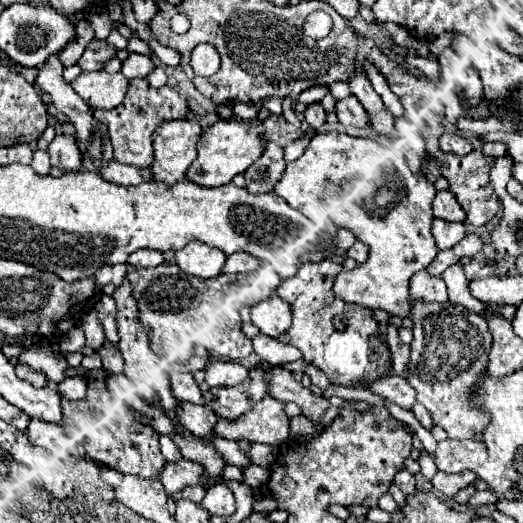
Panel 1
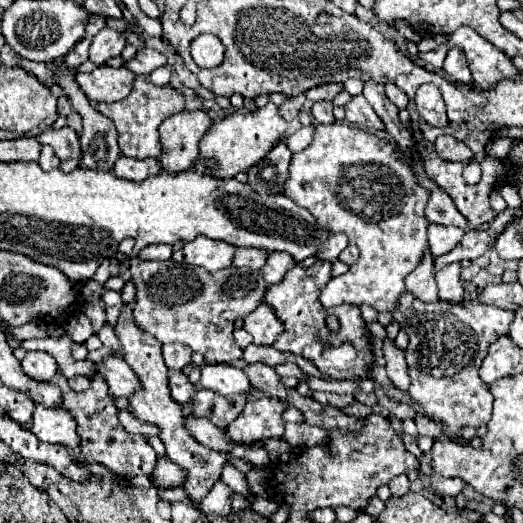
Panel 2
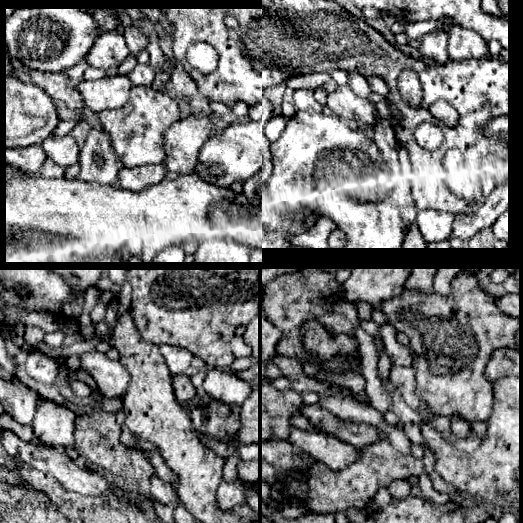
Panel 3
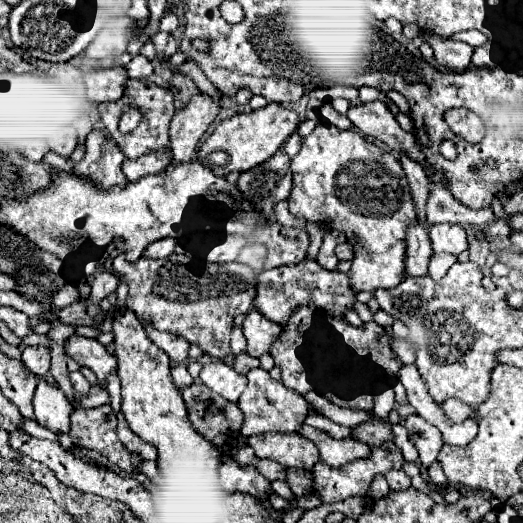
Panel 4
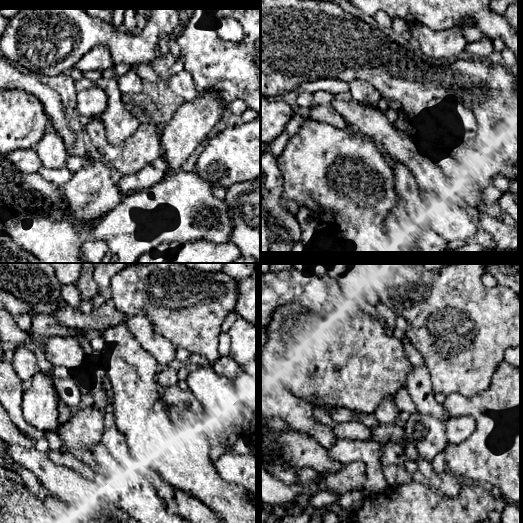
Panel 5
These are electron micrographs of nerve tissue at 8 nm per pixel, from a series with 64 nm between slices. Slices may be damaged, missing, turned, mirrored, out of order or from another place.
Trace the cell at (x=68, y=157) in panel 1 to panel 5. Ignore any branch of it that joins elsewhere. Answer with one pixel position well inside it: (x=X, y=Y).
(x=52, y=150)

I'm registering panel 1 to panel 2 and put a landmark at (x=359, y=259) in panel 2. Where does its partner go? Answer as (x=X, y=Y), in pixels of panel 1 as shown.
(x=364, y=254)

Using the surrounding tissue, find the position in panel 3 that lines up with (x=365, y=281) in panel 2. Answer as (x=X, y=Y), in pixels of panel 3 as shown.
(x=366, y=287)

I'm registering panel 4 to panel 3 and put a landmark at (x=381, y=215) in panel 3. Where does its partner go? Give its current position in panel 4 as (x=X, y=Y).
(x=391, y=230)

